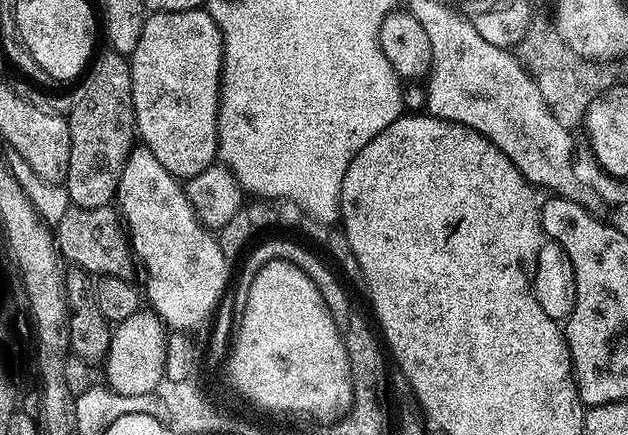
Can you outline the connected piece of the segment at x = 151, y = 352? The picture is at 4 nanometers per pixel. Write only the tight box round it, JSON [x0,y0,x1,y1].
[102,311,168,395]

